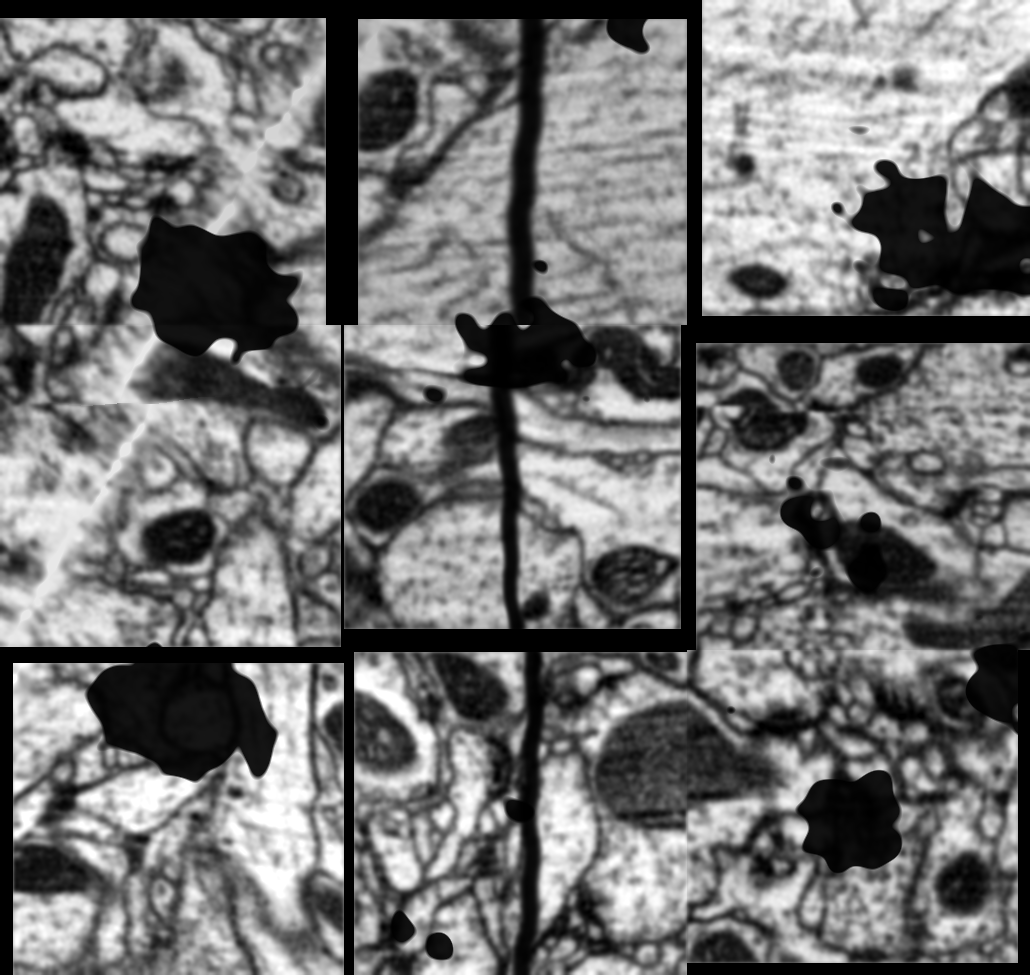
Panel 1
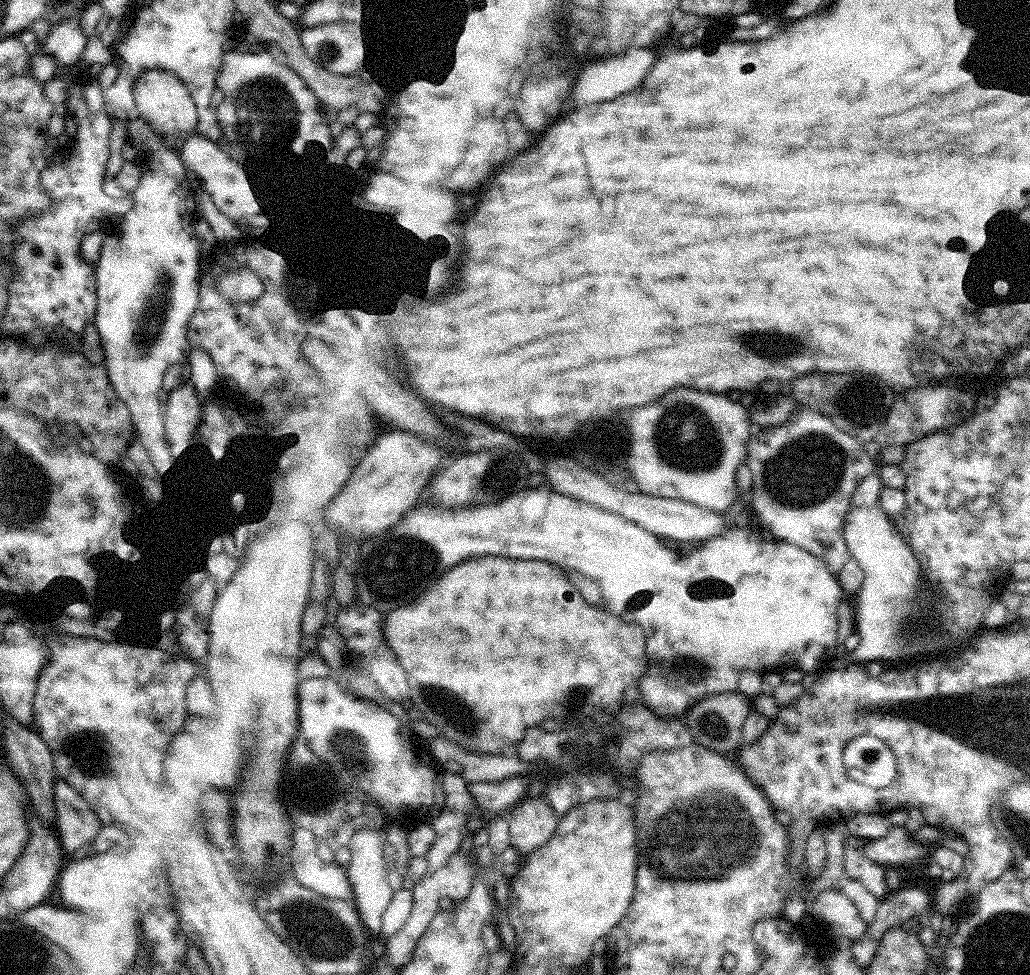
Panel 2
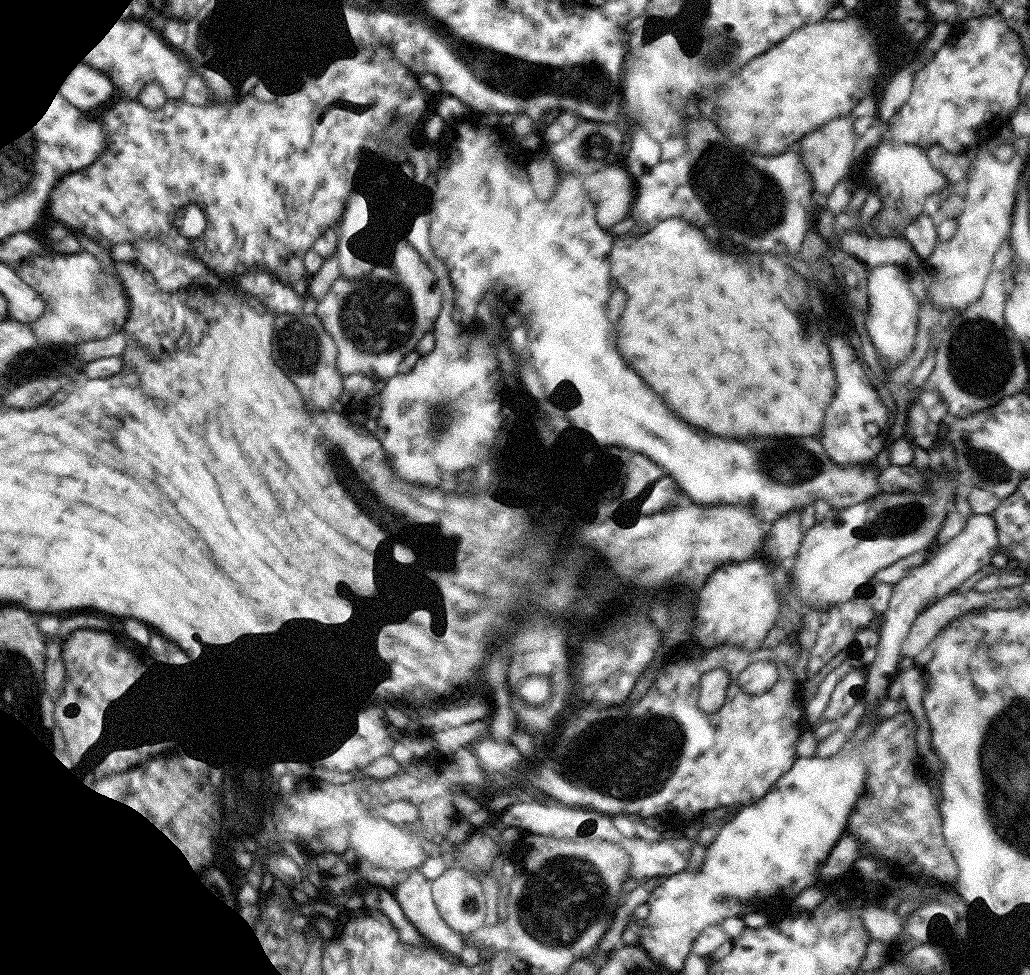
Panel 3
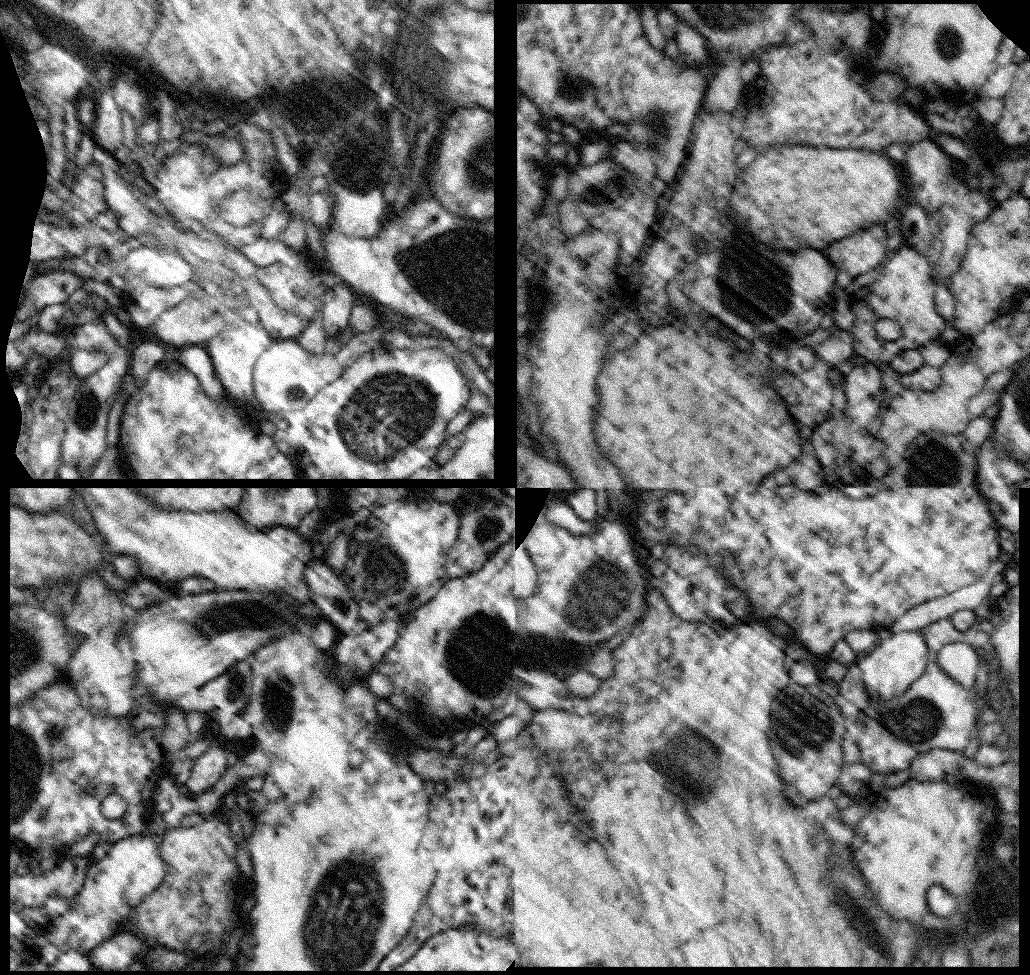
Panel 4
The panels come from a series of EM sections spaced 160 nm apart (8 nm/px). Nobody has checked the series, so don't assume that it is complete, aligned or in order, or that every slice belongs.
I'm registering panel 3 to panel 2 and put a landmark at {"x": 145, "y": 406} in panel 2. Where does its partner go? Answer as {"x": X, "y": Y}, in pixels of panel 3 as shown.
{"x": 859, "y": 745}

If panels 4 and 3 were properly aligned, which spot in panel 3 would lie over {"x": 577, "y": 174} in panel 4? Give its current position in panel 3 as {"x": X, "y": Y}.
{"x": 532, "y": 161}

